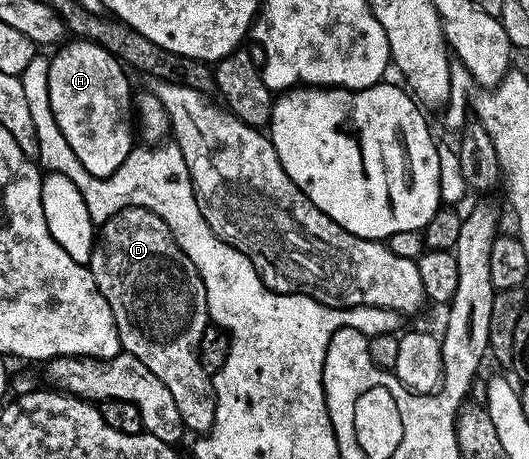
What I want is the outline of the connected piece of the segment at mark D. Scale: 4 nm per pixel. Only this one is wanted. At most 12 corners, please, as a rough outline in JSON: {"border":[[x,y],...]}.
{"border":[[127,206],[89,269],[122,353],[192,435],[215,415],[199,363],[207,289],[165,220]]}

